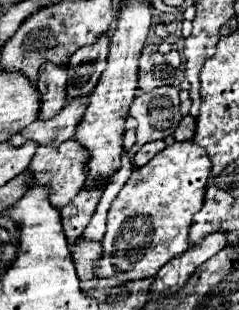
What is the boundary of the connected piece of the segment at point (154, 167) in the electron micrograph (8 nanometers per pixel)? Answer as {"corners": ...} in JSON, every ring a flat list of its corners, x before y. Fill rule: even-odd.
{"corners":[[194,140,166,146,146,166,134,168,130,180,108,210,106,234,102,240,104,258,98,264,96,276,120,282,148,278,158,274,170,258,188,250,190,222,202,208,208,176,210,158]]}

